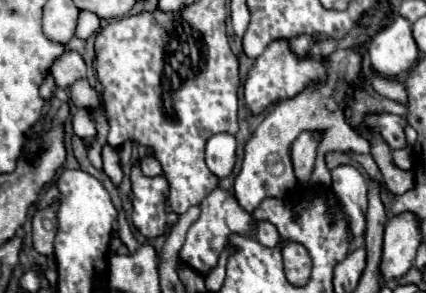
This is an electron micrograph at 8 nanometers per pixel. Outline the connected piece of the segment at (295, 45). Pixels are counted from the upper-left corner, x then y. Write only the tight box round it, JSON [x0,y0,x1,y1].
[288,35,314,57]

